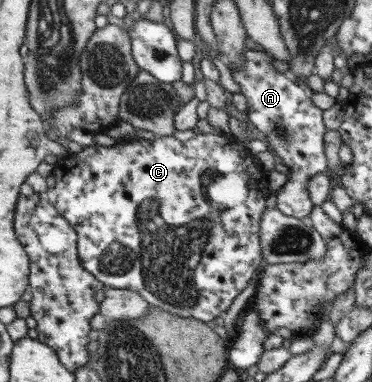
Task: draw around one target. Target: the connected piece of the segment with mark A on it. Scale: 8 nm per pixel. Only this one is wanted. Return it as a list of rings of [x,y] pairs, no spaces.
[[[244,50],[244,58],[238,70],[231,72],[232,80],[240,89],[239,94],[243,94],[246,100],[246,122],[252,124],[268,142],[268,148],[279,158],[279,168],[285,170],[285,184],[275,193],[275,207],[283,214],[297,219],[304,218],[310,214],[313,207],[312,201],[306,194],[306,185],[312,177],[326,173],[327,158],[323,151],[323,134],[325,128],[322,122],[322,110],[316,108],[311,102],[309,93],[305,92],[302,87],[295,84],[288,74],[280,74],[271,69],[270,57],[265,52],[258,50]]]

